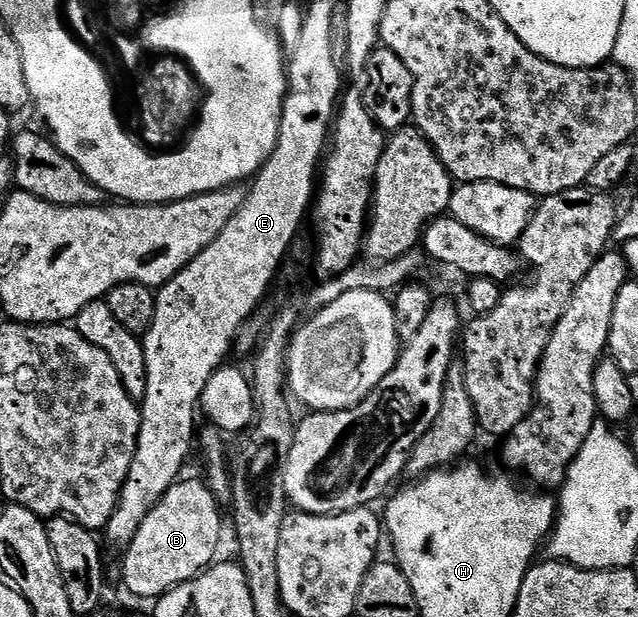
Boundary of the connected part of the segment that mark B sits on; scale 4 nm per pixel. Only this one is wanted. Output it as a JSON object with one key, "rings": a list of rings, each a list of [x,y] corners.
{"rings":[[[206,480],[176,481],[169,491],[145,515],[141,523],[141,531],[133,539],[133,543],[122,554],[123,557],[123,581],[127,589],[135,597],[151,597],[158,599],[163,594],[176,589],[181,583],[194,581],[200,573],[204,572],[216,560],[215,552],[219,549],[219,540],[223,537],[223,517],[219,514],[220,502],[211,494],[211,489]]]}

